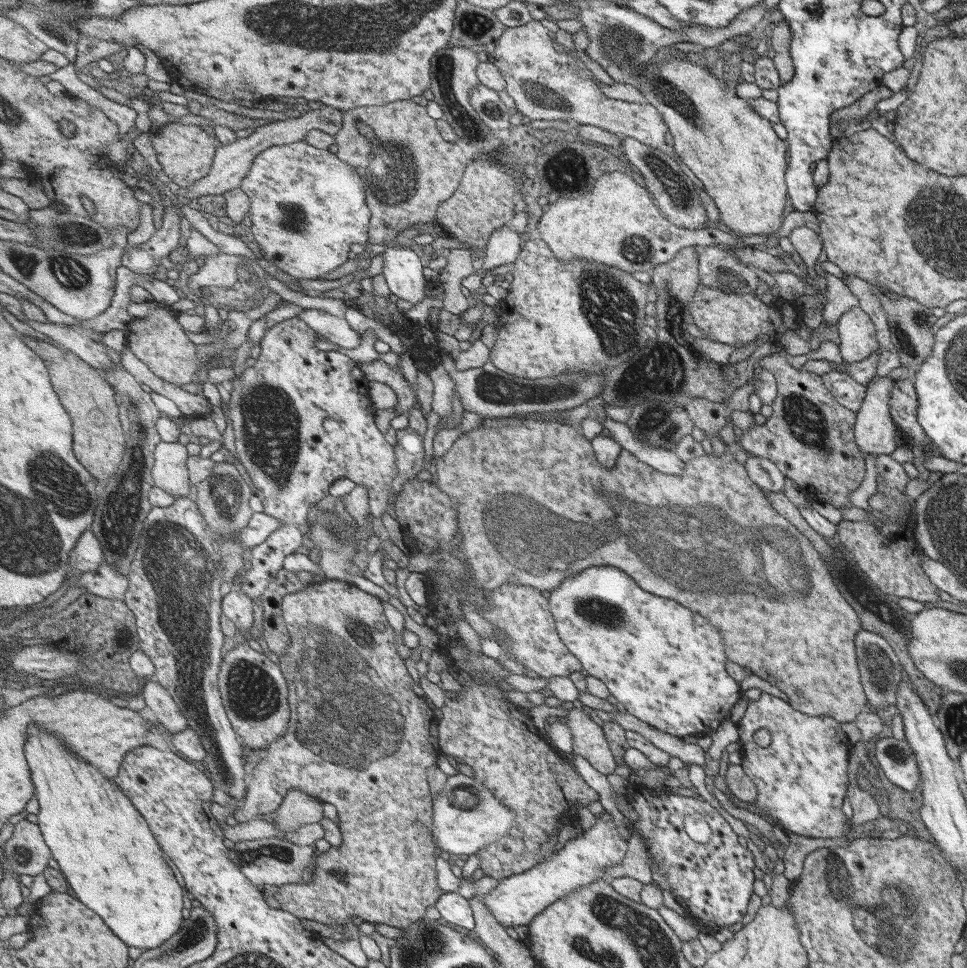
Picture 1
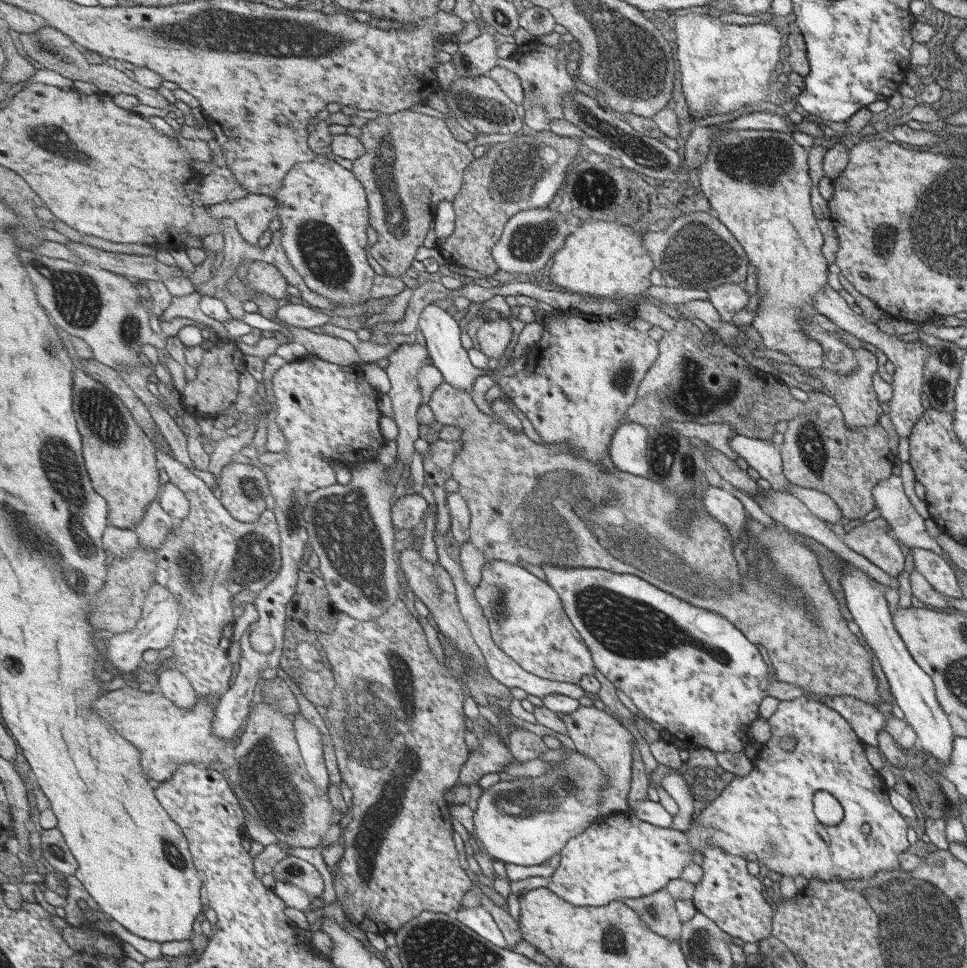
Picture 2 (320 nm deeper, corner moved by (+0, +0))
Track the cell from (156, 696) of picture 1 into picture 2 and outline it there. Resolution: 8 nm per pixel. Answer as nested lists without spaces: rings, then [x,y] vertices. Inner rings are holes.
[[[177,669],[166,670],[157,674],[159,690],[182,709],[193,708],[200,699],[192,682]]]

